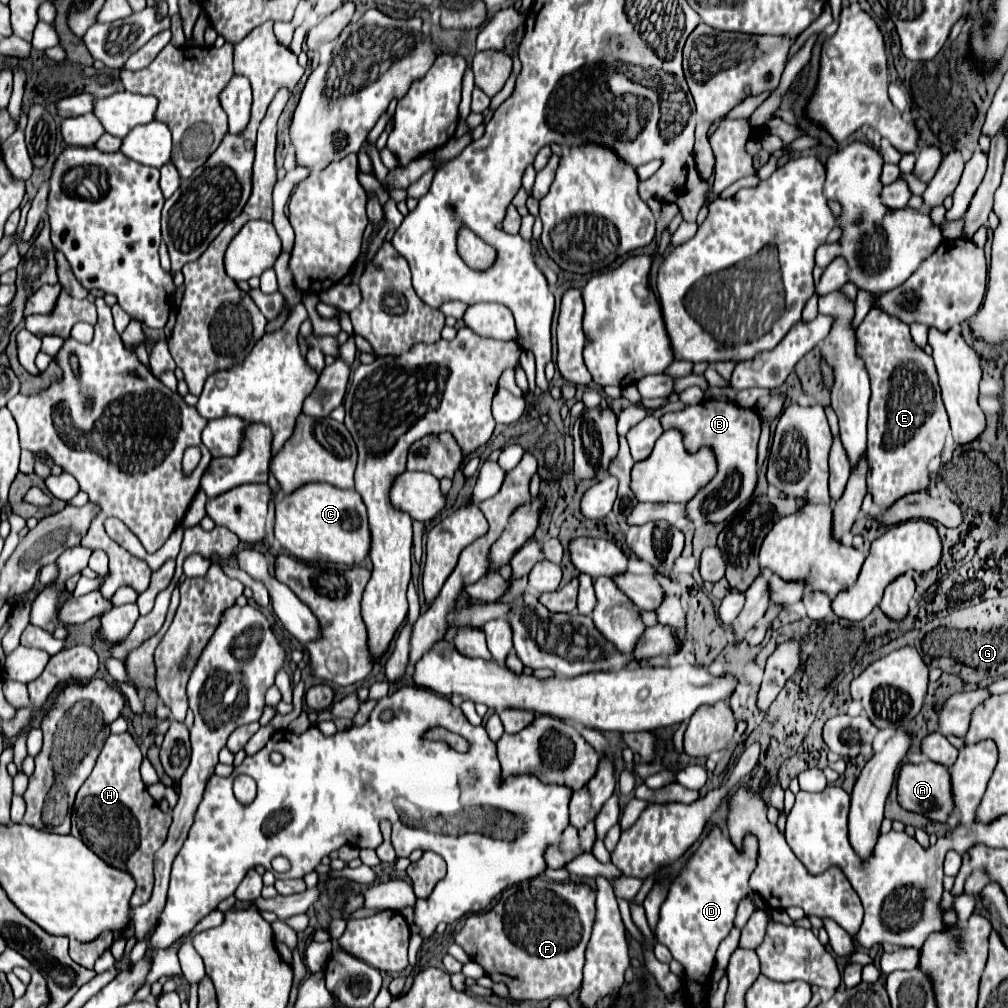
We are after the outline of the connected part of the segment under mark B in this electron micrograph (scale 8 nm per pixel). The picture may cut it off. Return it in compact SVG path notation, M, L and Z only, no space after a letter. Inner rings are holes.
M704 400L696 406L688 406L680 412L668 412L662 416L664 430L678 428L684 432L684 444L690 452L696 452L702 444L712 446L718 460L718 474L704 492L698 492L688 502L688 518L698 520L704 516L708 522L722 522L732 512L748 502L756 486L756 450L760 438L760 418L752 408L740 408L732 402Z

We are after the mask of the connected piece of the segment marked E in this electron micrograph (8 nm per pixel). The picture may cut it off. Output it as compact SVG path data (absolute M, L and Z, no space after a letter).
M872 308L864 322L856 330L856 354L864 360L864 366L870 376L872 398L870 398L870 416L868 416L868 494L880 512L886 512L896 500L906 494L924 492L930 486L930 468L928 464L934 458L942 456L946 436L950 430L948 412L942 402L942 392L938 384L938 372L932 356L928 356L920 346L914 344L910 328L898 322L894 316Z

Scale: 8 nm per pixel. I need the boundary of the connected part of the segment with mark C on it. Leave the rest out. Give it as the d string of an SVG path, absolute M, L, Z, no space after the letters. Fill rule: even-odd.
M306 484L276 502L276 540L292 556L304 562L332 562L358 566L370 554L368 512L356 490L340 490L328 484Z

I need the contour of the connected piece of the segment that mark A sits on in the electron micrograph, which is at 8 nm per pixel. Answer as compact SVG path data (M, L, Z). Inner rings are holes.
M932 760L922 764L906 762L898 772L898 802L902 808L910 812L918 812L936 822L946 822L954 812L954 794L952 794L952 780L948 768Z

